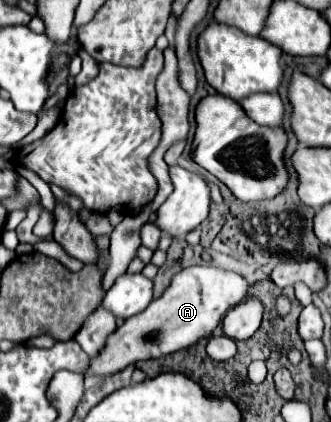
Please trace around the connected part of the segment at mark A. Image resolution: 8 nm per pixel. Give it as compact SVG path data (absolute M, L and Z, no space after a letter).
M194 265L176 273L172 277L172 283L158 299L154 299L140 315L126 319L122 327L118 327L110 335L106 349L96 359L92 359L88 373L110 375L136 361L158 359L196 345L200 339L212 335L216 325L222 323L224 315L232 307L248 299L250 285L252 283L248 283L240 273L218 269L212 265Z

